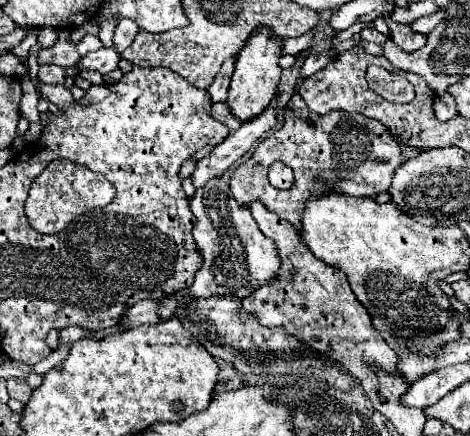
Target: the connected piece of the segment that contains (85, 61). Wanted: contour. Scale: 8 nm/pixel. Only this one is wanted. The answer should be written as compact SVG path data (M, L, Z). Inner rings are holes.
M110 46L110 48L100 48L96 52L86 54L76 66L78 66L79 72L82 70L97 70L105 75L113 71L118 66L118 62L120 62L120 52L116 50L116 46Z

